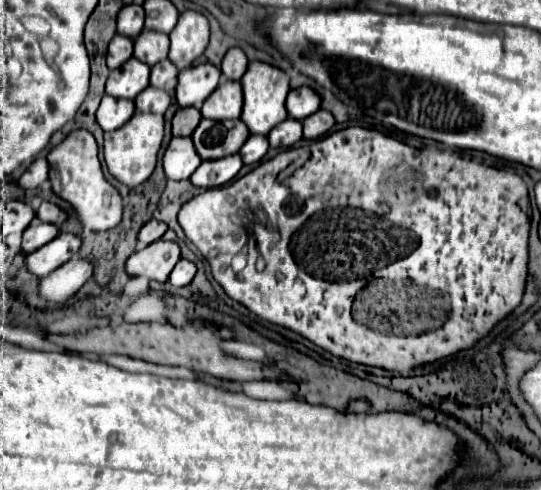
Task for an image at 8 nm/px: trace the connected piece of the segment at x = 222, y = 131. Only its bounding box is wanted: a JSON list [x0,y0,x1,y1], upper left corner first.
[192,120,250,160]

